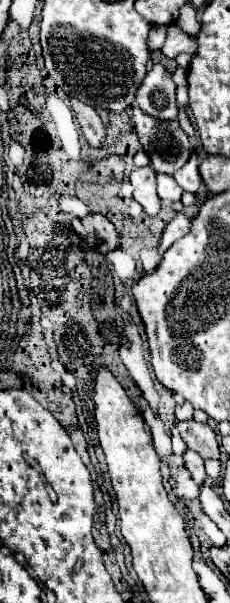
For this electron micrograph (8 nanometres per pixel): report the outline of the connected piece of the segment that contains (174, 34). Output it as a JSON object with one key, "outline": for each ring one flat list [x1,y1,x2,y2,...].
{"outline":[[170,25,170,27,168,27,166,41,164,41,164,45,162,45,160,51,166,53,168,59,176,59,176,55,180,55,180,53,192,53,192,55,194,55,196,47,198,47,198,43,192,41,190,35,186,35,180,27]]}

